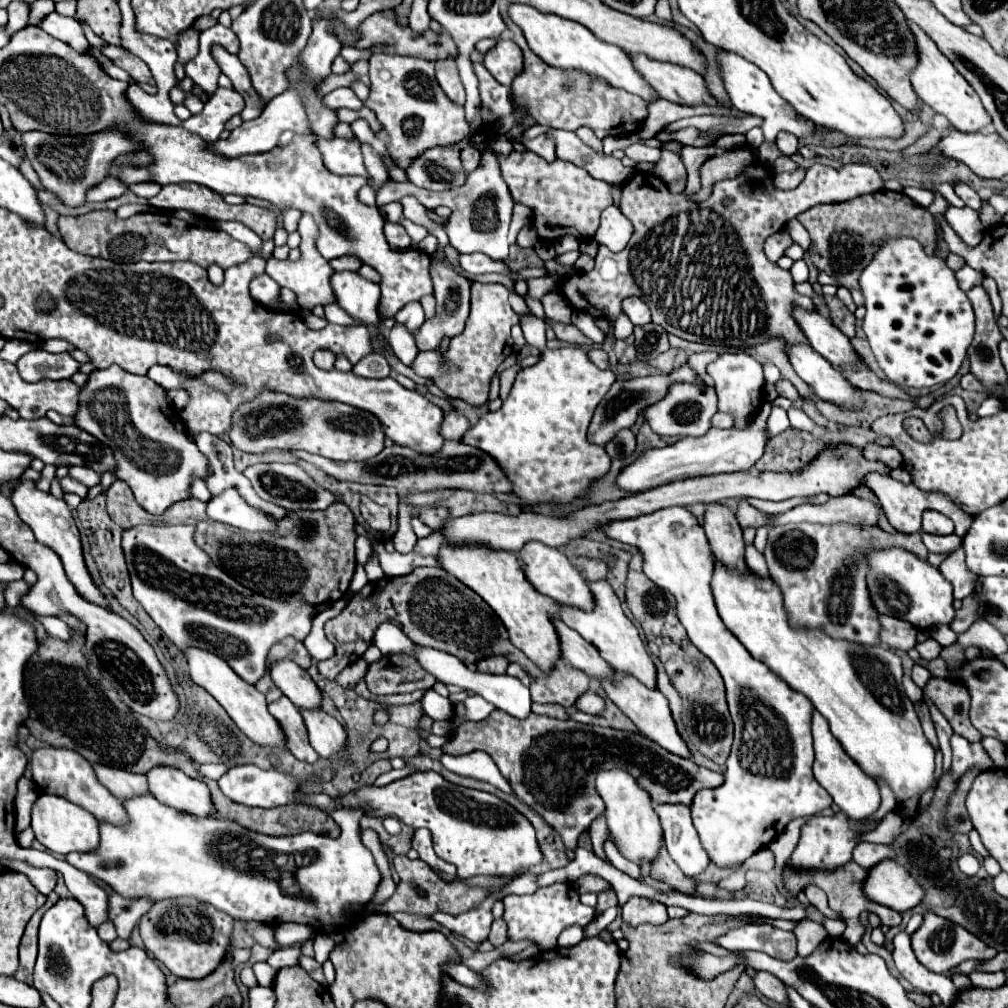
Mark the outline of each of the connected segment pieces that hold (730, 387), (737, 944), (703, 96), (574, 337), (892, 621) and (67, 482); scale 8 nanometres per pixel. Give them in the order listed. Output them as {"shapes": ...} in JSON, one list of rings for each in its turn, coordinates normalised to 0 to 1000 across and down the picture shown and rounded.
{"shapes":[[[[738,348],[718,350],[708,360],[702,362],[702,370],[710,378],[710,390],[712,390],[712,396],[714,396],[712,406],[728,410],[728,414],[730,414],[728,422],[738,424],[742,420],[744,412],[748,410],[748,406],[754,404],[756,398],[758,398],[758,392],[756,392],[756,384],[758,384],[756,362],[746,352],[742,352]]],[[[736,918],[724,922],[708,934],[722,943],[756,943],[764,949],[782,953],[790,949],[790,930],[786,924],[776,924],[764,918]]],[[[635,53],[623,57],[627,59],[627,64],[633,68],[633,72],[657,98],[675,104],[698,104],[704,98],[694,72],[677,64],[639,57]]],[[[544,318],[552,330],[552,334],[556,338],[562,338],[562,340],[567,340],[567,342],[585,342],[587,338],[569,322],[558,322],[558,320],[552,320],[552,318]]],[[[873,610],[873,636],[879,642],[885,644],[895,644],[901,646],[909,640],[909,628],[911,624],[903,620],[901,616],[883,612],[883,610]]],[[[71,473],[60,475],[60,481],[62,481],[63,489],[75,489],[75,491],[79,491],[81,495],[87,491],[87,483],[83,483],[83,479],[79,479],[79,477],[71,475]]]]}

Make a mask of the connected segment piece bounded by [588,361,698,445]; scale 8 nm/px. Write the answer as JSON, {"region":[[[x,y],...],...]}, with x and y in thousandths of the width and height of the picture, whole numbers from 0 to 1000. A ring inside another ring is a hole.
{"region":[[[679,358],[673,366],[669,366],[667,370],[661,370],[661,372],[647,372],[647,374],[635,374],[635,376],[627,376],[627,378],[611,378],[605,388],[599,392],[599,396],[595,398],[591,410],[589,410],[589,416],[585,420],[585,426],[583,426],[583,436],[591,441],[601,441],[615,426],[619,424],[627,424],[633,416],[633,412],[639,410],[639,406],[643,402],[649,402],[651,398],[659,396],[663,386],[669,382],[669,380],[675,380],[675,378],[690,378],[690,368],[683,362],[683,358]]]}

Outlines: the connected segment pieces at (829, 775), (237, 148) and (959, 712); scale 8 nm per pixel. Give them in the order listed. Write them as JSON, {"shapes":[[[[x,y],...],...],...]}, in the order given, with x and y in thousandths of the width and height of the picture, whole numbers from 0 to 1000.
{"shapes":[[[[810,703],[806,709],[806,731],[808,731],[808,745],[810,745],[810,755],[808,755],[810,775],[823,787],[823,791],[833,801],[833,805],[837,805],[843,813],[853,814],[865,809],[873,801],[873,785],[871,785],[869,775],[863,773],[853,763],[853,759],[849,759],[837,747],[837,741],[833,739],[833,735],[829,735],[829,731],[823,727],[821,715],[817,715],[817,711]]],[[[290,84],[290,88],[286,88],[284,92],[272,96],[264,108],[260,110],[260,114],[256,118],[250,118],[250,120],[244,120],[240,122],[236,128],[232,128],[228,132],[228,136],[224,140],[214,140],[212,148],[222,154],[222,156],[238,156],[242,152],[262,152],[262,150],[268,150],[274,142],[276,142],[276,136],[280,130],[292,130],[292,132],[298,132],[298,134],[312,134],[313,132],[306,126],[306,120],[304,120],[304,112],[302,112],[302,104],[298,100],[298,94],[296,94],[296,86]]],[[[923,674],[917,689],[923,691],[935,709],[944,719],[946,727],[958,731],[960,735],[974,735],[974,729],[964,721],[960,713],[962,689],[954,678],[942,678],[938,674]]]]}

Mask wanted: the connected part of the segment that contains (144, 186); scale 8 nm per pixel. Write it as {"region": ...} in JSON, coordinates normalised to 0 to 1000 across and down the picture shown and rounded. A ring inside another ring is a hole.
{"region":[[[135,182],[135,184],[127,186],[127,188],[131,188],[131,191],[137,193],[137,195],[149,197],[149,195],[153,195],[159,189],[159,184],[157,182]]]}

